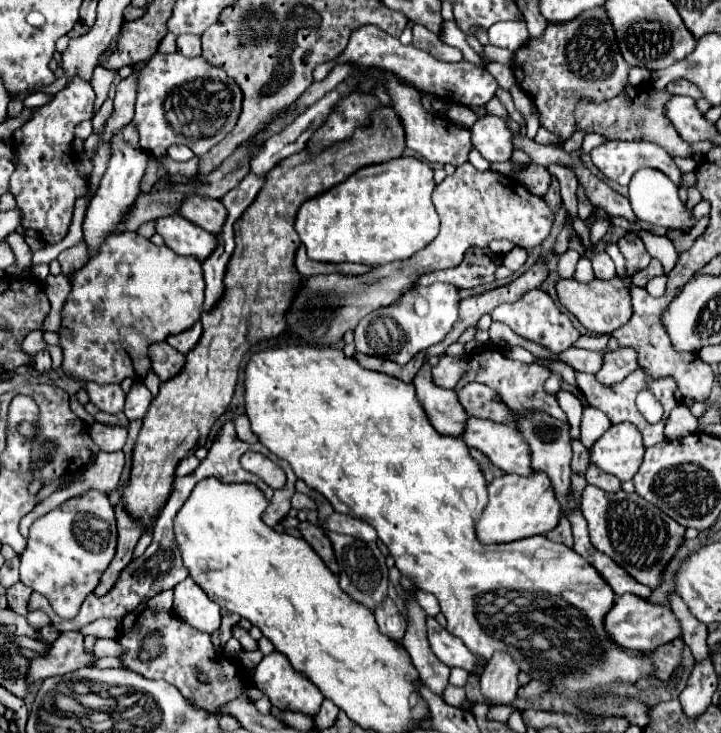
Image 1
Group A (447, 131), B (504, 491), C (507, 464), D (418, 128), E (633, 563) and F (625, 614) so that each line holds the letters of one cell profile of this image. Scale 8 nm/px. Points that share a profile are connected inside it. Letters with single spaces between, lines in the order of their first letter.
A D
B
C
E
F

